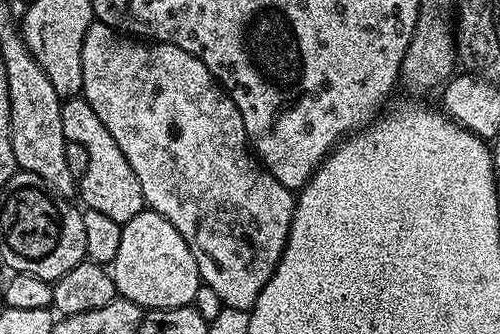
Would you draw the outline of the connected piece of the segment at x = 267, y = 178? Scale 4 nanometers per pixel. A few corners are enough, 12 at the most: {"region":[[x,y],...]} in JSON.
{"region":[[100,22],[83,99],[249,312],[295,196],[187,50]]}

